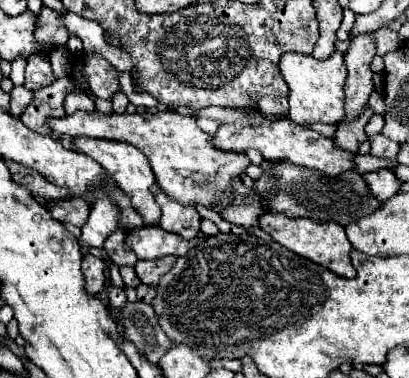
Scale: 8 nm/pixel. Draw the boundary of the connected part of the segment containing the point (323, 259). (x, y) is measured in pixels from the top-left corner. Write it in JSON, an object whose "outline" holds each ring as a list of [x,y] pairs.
{"outline":[[[265,214],[259,218],[259,226],[273,236],[273,240],[277,240],[279,244],[287,246],[291,252],[309,258],[311,262],[335,272],[337,276],[345,276],[351,278],[355,276],[355,268],[349,260],[349,252],[351,252],[351,242],[345,236],[345,228],[335,224],[335,222],[315,222],[311,218],[287,218],[285,214]]]}

